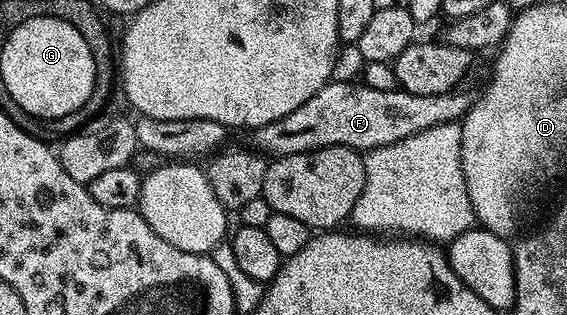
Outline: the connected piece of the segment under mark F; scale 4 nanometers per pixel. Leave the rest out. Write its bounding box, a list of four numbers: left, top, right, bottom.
[250,81,473,158]

